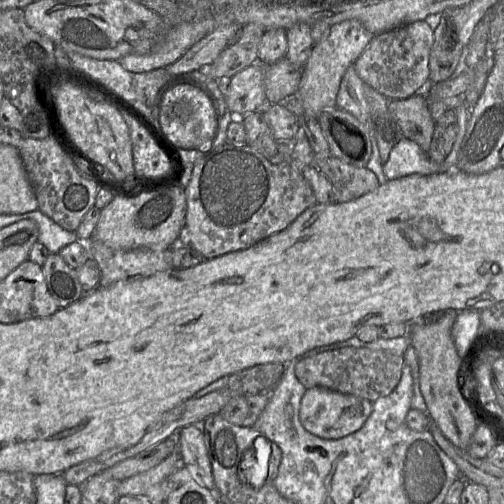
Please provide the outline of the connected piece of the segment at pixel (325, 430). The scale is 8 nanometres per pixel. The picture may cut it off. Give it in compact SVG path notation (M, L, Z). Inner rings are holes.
M323 387L308 389L300 407L300 422L311 434L337 440L360 430L373 410L373 402L350 394L343 394Z

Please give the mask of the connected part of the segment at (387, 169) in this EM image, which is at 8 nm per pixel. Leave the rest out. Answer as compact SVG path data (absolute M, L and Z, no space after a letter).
M404 138L392 148L388 160L383 165L383 172L388 180L393 180L412 174L430 175L456 169L462 140L455 139L445 160L436 163L415 142Z

